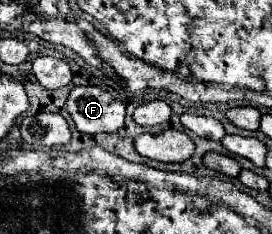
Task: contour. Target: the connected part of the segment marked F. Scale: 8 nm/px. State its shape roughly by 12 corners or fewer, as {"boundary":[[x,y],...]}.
{"boundary":[[75,86],[67,112],[91,136],[115,132],[125,104],[101,86]]}

